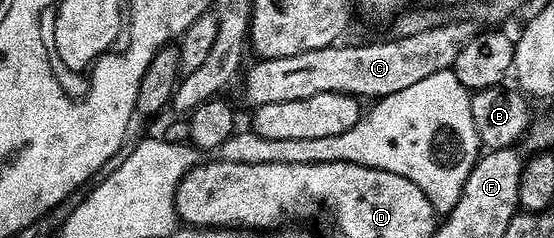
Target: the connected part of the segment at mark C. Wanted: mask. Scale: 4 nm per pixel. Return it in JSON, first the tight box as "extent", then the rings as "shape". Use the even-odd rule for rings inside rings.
{"extent":[243,20,477,108],"shape":[[[444,20],[439,26],[430,27],[427,32],[414,33],[413,36],[404,39],[391,38],[387,42],[367,42],[364,46],[343,46],[344,44],[336,44],[333,46],[326,46],[325,48],[317,48],[313,52],[301,52],[297,56],[281,56],[280,58],[261,58],[254,61],[254,66],[248,72],[246,69],[245,78],[247,74],[247,87],[243,90],[243,98],[248,102],[248,107],[254,108],[261,104],[277,104],[280,100],[305,100],[305,96],[317,96],[317,92],[337,92],[338,94],[353,94],[360,100],[378,100],[389,96],[393,92],[401,92],[404,88],[409,88],[412,84],[418,84],[421,80],[425,80],[425,76],[433,76],[433,72],[441,72],[442,70],[449,70],[454,67],[457,56],[461,53],[461,48],[465,48],[465,44],[469,44],[469,40],[475,37],[477,33],[477,26],[474,21],[458,20],[459,22],[450,22]]]}

